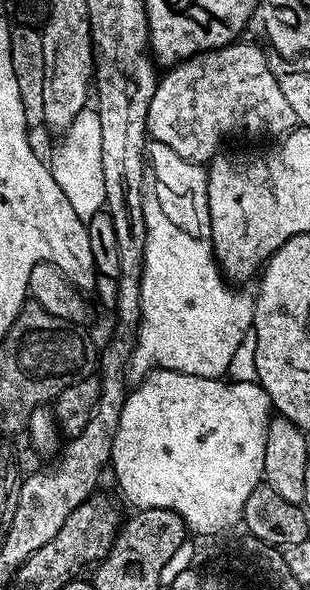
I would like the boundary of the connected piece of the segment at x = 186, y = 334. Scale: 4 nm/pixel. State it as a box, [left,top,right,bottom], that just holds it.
[131,142,254,380]

